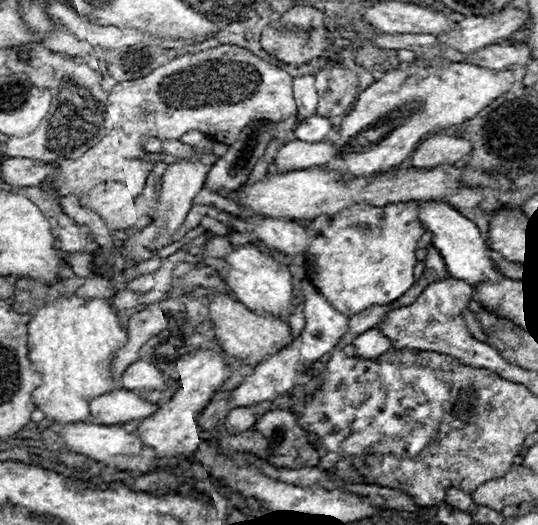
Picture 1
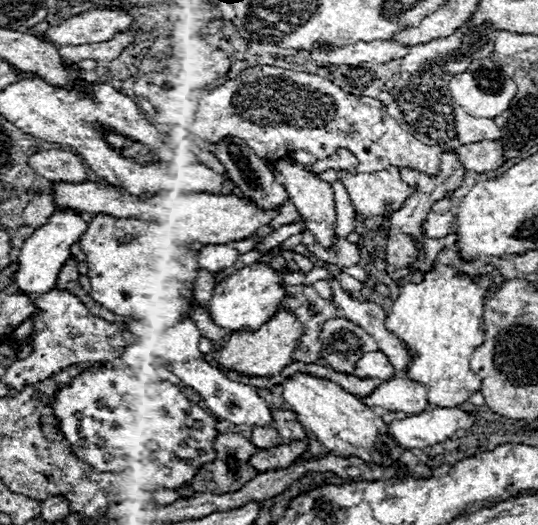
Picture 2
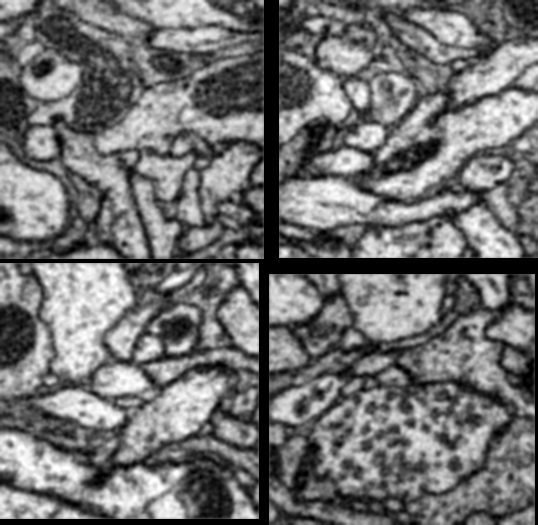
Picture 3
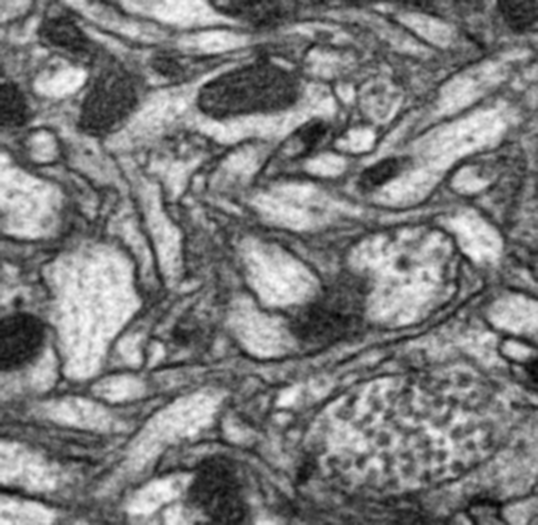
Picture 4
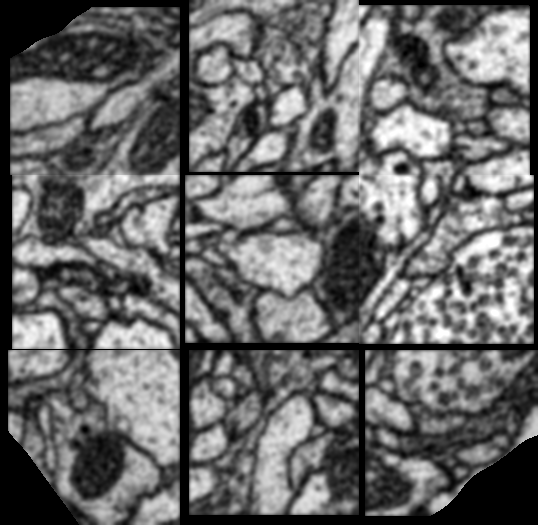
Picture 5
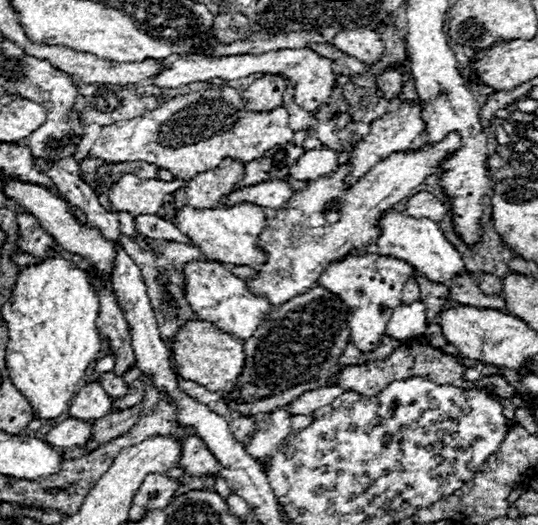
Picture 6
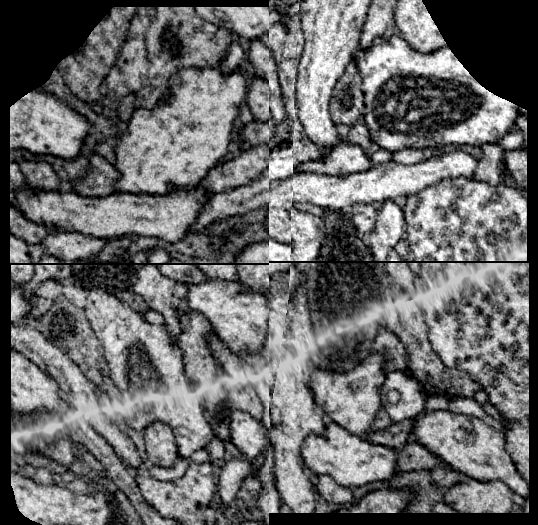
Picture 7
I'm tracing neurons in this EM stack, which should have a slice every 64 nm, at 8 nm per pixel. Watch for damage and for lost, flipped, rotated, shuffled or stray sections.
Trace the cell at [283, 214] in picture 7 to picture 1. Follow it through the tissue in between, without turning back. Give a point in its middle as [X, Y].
[252, 339]

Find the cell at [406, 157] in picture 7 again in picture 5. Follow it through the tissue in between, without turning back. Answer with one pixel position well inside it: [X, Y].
[387, 437]

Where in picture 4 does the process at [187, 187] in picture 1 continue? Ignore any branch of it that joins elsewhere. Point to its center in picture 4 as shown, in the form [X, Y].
[241, 166]

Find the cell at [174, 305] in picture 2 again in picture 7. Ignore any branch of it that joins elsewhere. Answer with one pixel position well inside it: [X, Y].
[353, 400]

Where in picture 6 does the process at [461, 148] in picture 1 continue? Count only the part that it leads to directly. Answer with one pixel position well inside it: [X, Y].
[424, 205]

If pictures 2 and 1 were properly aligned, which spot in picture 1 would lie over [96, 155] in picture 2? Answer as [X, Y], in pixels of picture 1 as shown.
[401, 144]

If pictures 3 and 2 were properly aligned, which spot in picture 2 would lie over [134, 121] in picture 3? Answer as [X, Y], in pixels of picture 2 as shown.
[397, 134]

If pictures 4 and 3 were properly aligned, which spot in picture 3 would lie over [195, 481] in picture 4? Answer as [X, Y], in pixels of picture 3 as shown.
[185, 474]

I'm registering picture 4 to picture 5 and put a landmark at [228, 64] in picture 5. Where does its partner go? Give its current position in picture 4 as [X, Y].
[330, 70]

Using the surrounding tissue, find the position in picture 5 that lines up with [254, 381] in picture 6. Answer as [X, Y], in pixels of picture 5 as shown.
[335, 318]

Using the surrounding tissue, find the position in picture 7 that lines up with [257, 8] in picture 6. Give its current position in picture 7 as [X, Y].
[98, 505]

